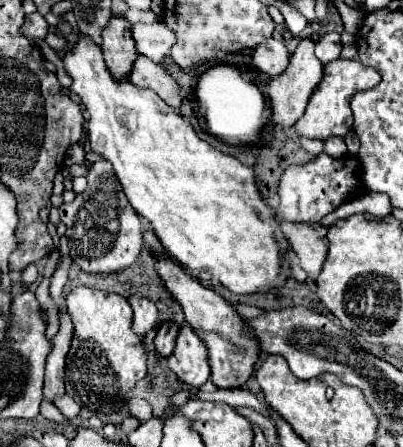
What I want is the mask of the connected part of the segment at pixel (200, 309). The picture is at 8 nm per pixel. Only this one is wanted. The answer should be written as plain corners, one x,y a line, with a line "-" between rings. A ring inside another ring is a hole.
154,252
158,276
164,280
164,286
170,290
172,298
182,306
186,322
194,326
196,334
206,342
210,354
212,382
216,388
242,388
252,374
252,366
260,356
260,348
256,348
256,340
248,330
244,330
242,318
234,312
234,308
214,290
204,288
200,280
196,280
186,268
182,268
168,254

